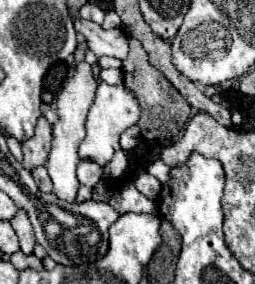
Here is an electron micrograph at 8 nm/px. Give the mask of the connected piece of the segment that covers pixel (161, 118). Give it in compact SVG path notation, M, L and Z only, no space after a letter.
M129 39L129 55L123 61L123 85L131 89L139 101L141 107L141 117L139 117L139 129L141 135L149 141L153 139L171 139L177 137L187 121L191 119L191 105L183 99L183 95L149 63L147 53L143 51L141 43L137 39Z

